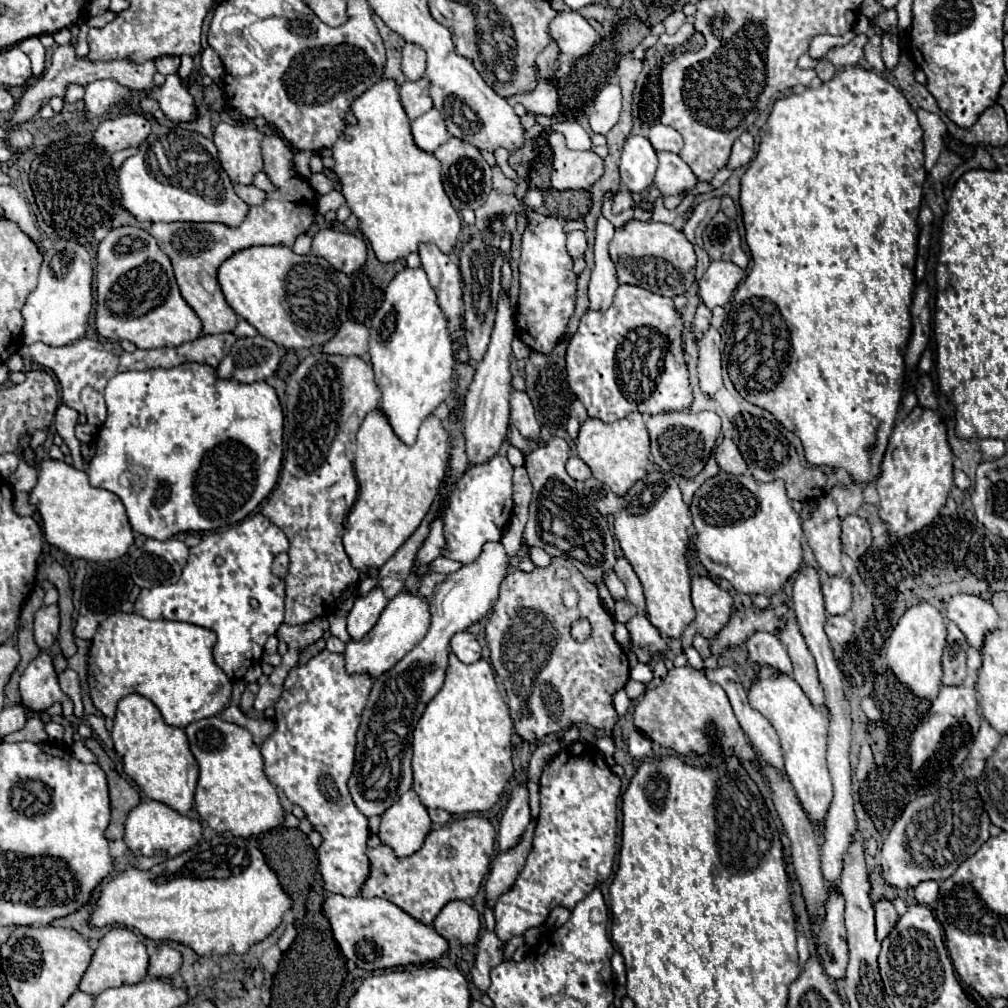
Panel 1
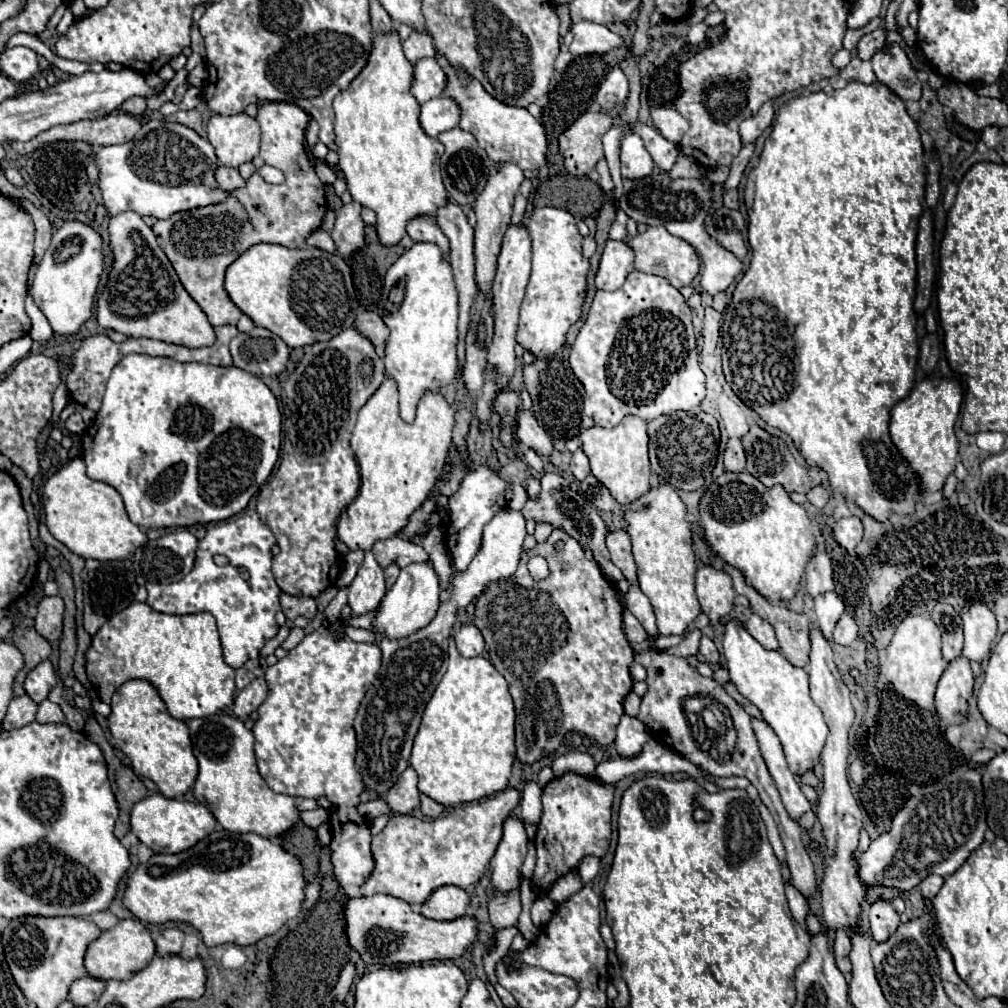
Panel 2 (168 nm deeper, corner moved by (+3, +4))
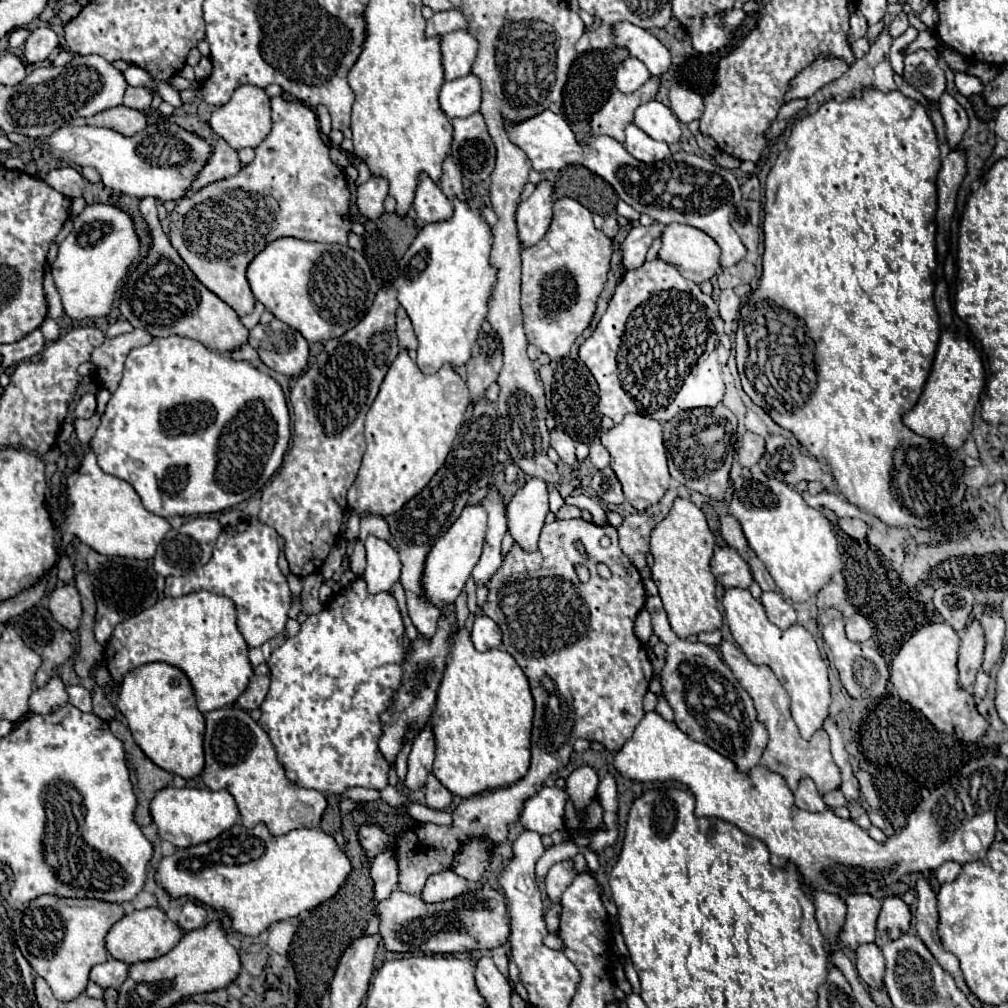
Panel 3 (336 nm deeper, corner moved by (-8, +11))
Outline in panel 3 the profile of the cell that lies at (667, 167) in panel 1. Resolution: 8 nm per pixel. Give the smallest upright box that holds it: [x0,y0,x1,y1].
[634,100,680,145]

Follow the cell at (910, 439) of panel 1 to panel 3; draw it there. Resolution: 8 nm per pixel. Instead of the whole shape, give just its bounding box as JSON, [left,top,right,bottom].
[902,331,984,451]

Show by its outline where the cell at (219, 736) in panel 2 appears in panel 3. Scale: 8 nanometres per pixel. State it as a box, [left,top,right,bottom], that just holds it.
[202,707,326,835]

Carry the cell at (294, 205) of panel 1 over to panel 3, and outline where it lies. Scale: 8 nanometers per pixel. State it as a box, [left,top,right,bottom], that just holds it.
[170,97,350,317]

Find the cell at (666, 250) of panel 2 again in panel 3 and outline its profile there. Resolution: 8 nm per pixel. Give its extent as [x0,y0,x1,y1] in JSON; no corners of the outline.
[658,223,720,283]

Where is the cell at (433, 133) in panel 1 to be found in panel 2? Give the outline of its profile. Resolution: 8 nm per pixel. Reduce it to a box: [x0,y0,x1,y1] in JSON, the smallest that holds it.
[421,96,461,136]

